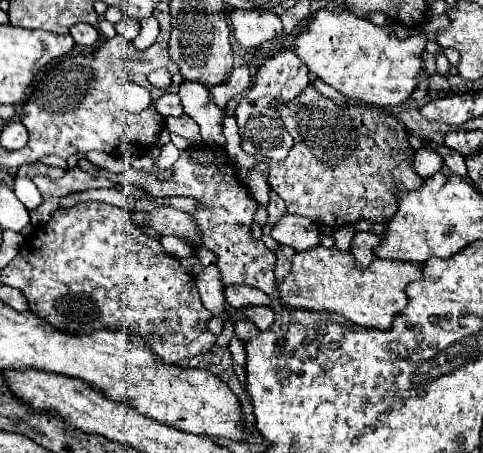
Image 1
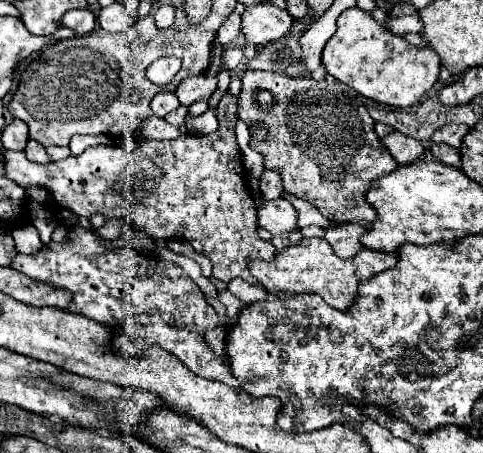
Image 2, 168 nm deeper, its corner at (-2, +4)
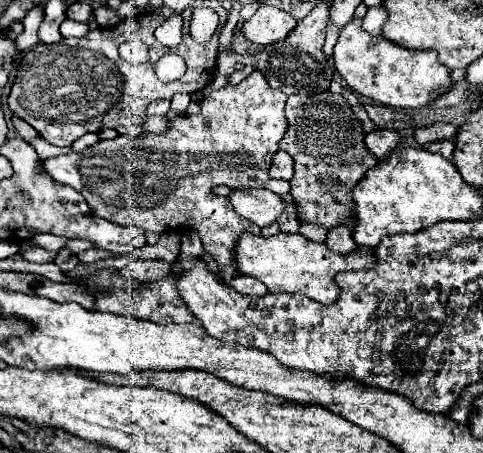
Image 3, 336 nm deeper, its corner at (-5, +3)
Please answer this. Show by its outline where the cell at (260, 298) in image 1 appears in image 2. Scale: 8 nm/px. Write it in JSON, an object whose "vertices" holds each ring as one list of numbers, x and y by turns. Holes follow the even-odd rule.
{"vertices":[[235,278,229,282,229,292,233,296,237,296,243,304,253,304,253,302,261,302,267,298,267,290,261,284,249,284,241,278]]}

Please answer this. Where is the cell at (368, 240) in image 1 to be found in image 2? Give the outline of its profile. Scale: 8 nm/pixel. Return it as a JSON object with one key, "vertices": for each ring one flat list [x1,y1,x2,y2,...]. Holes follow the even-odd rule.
{"vertices":[[341,224,341,226,331,226,325,232,325,240,333,246,333,250,337,250,339,258,353,258,357,252,363,250,361,244,361,236,367,230,359,224]]}

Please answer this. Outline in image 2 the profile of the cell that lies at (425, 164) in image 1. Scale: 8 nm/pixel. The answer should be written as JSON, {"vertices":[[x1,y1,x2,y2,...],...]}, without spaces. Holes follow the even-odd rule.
{"vertices":[[393,132,389,136,383,138,385,148,389,148,391,156,399,162,399,164,413,164,425,158,425,148,419,140,409,138,401,132]]}

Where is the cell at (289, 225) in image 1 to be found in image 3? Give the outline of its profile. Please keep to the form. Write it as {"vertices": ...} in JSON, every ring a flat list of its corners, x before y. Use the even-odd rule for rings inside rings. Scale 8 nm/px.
{"vertices":[[232,189,228,199,236,215,256,223,258,227,272,225,284,211,282,199,268,189]]}

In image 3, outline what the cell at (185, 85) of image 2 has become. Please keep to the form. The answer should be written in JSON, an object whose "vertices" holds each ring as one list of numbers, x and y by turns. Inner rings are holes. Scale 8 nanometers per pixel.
{"vertices":[[178,93,176,97,172,97,172,107,170,107,170,109,172,109,172,113,176,113,176,115,184,115,188,103,190,103,190,97,184,95,184,93]]}

